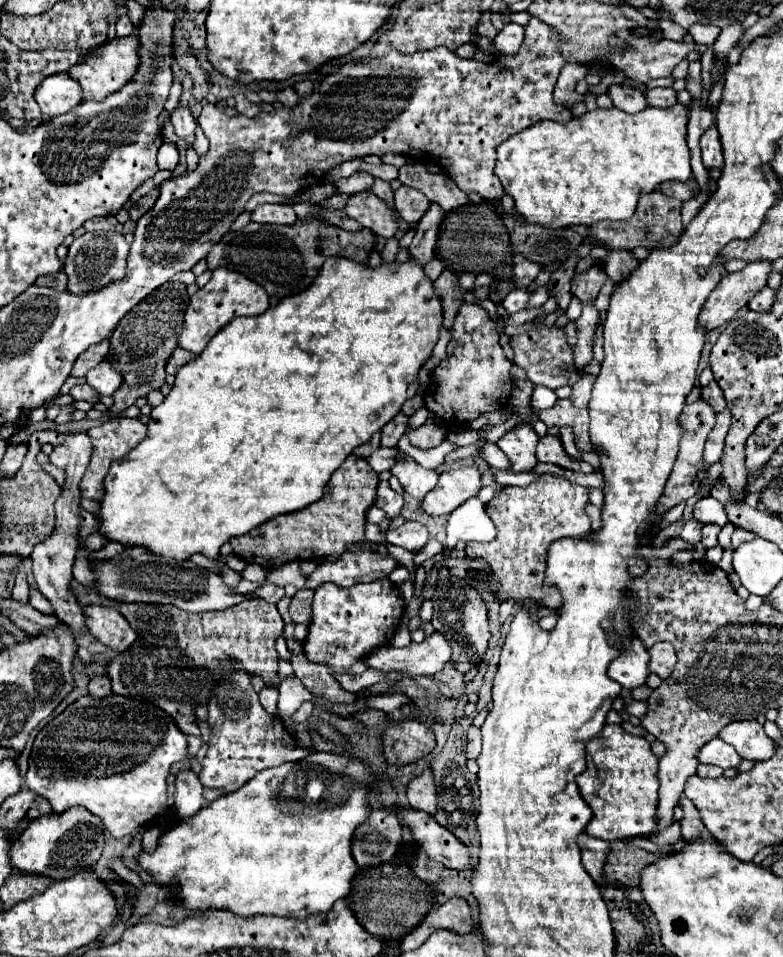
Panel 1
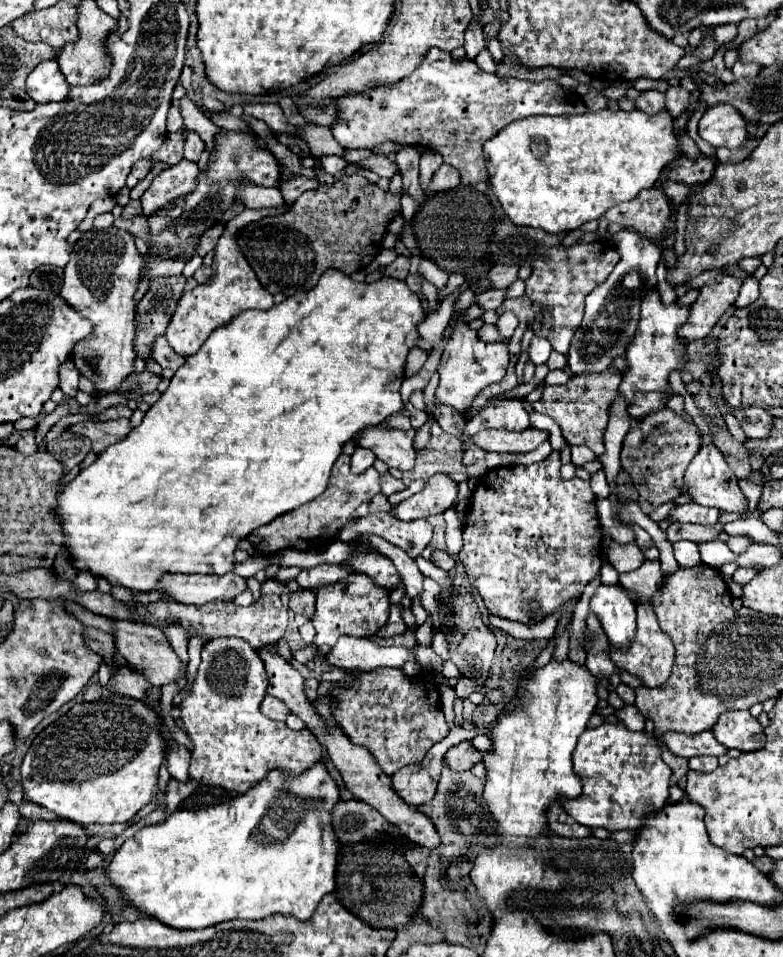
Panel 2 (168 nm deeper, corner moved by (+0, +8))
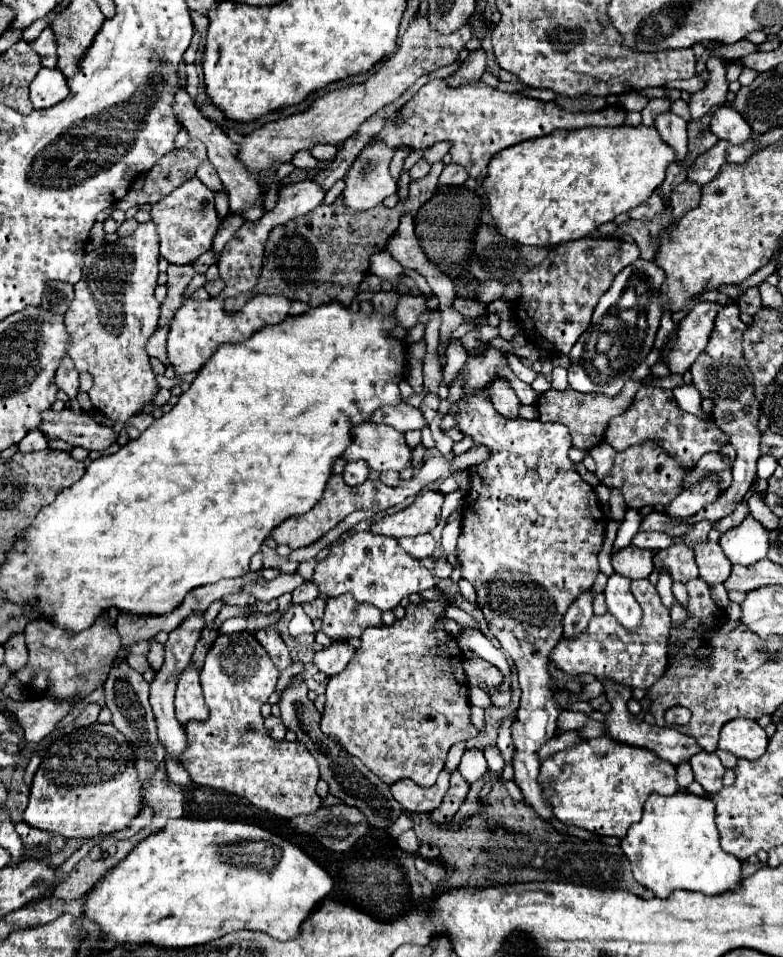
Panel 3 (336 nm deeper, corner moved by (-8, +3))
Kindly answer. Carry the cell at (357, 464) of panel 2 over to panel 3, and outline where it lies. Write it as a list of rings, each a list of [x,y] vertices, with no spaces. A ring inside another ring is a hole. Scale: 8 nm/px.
[[[354,461],[354,463],[348,463],[344,467],[344,481],[348,485],[358,485],[358,483],[364,483],[368,479],[368,473],[370,473],[370,467],[364,465],[364,461]]]

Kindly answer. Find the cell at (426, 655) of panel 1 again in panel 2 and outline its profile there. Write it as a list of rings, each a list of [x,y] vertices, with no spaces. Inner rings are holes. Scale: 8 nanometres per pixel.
[[[342,636],[334,648],[326,652],[326,662],[336,668],[402,668],[406,658],[414,654],[416,648],[408,650],[402,646],[378,646],[376,642],[368,638],[352,638],[352,636]]]

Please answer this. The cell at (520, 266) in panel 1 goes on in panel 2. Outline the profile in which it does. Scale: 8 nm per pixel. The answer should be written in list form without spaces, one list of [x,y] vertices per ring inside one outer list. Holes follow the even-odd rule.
[[[494,266],[488,272],[488,280],[492,282],[492,288],[508,288],[512,282],[518,280],[518,266]]]

